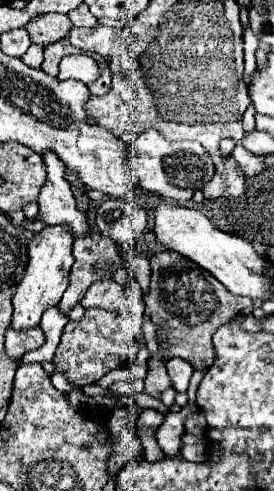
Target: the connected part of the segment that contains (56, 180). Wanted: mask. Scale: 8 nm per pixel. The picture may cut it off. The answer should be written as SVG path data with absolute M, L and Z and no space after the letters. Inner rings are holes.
M50 150L48 154L42 154L42 158L44 166L48 168L48 178L40 190L40 210L36 218L44 224L70 226L70 232L76 238L88 234L88 216L76 208L76 198L72 196L72 188L64 178L64 162L60 162L60 158L56 158L56 154Z

